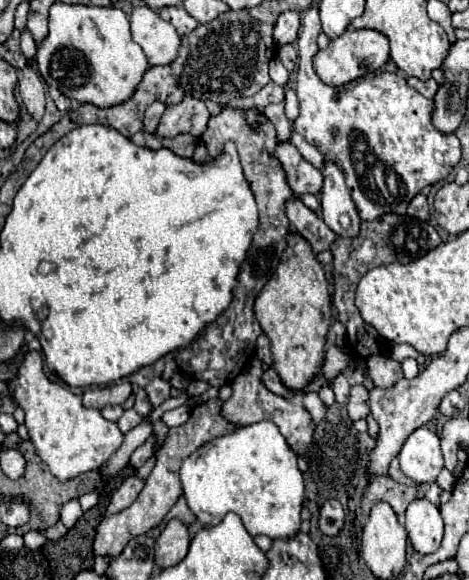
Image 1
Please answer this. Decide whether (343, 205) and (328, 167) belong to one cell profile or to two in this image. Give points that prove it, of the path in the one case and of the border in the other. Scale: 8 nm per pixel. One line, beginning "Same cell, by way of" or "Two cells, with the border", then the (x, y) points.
Same cell, by way of (343, 191)

